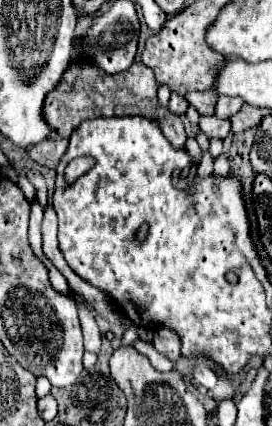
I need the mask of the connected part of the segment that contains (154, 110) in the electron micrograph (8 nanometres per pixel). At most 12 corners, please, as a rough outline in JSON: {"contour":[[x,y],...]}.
{"contour":[[72,59],[46,95],[50,135],[34,161],[56,167],[86,119],[146,115],[184,147],[180,115],[156,99],[150,67],[106,73]]}

